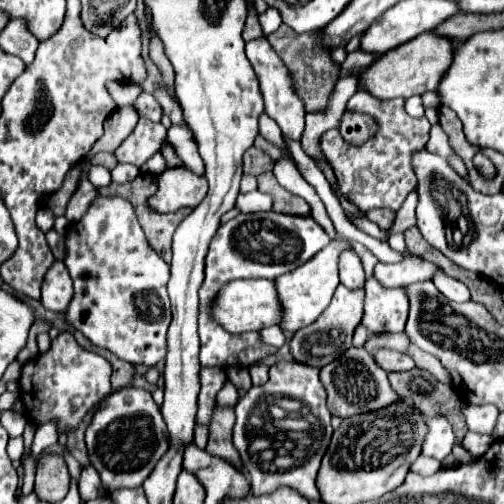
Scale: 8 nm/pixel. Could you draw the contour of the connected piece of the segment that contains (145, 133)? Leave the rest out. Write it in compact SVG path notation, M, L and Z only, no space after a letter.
M141 118L135 130L121 142L121 146L115 150L115 156L119 162L129 162L141 168L153 154L163 148L167 130L163 124L155 124L151 120Z

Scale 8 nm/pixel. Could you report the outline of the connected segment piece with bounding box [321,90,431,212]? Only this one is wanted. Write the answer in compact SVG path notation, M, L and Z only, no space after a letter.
M359 90L355 96L351 96L351 100L347 102L347 112L359 112L359 114L369 114L375 124L377 124L377 132L375 136L371 136L371 140L367 140L361 146L353 146L347 144L341 134L337 130L329 130L323 134L321 138L321 148L327 156L327 160L331 162L333 170L337 170L337 178L339 178L339 186L341 192L361 210L361 212L369 212L373 208L389 208L389 210L399 210L401 204L405 202L407 194L411 190L415 190L415 172L411 170L411 152L419 152L419 148L425 148L427 140L429 140L429 122L427 118L411 118L405 112L405 100L375 100L369 92Z

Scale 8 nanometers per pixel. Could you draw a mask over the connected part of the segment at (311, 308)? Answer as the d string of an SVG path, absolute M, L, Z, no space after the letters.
M335 238L329 246L325 246L321 252L317 252L301 268L275 278L275 290L277 290L277 296L279 296L279 304L283 306L283 316L279 318L279 328L281 330L295 332L297 328L303 328L303 326L311 324L329 306L331 296L333 296L333 292L337 288L337 282L339 282L337 256L347 246L349 244L345 240Z

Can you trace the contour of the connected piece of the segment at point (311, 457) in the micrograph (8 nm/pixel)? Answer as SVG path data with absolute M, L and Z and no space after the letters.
M297 360L273 364L269 368L269 380L261 386L251 386L249 392L241 396L235 406L237 422L233 442L251 476L251 492L255 496L287 486L305 498L319 498L315 476L333 434L325 398L319 368L299 364Z

